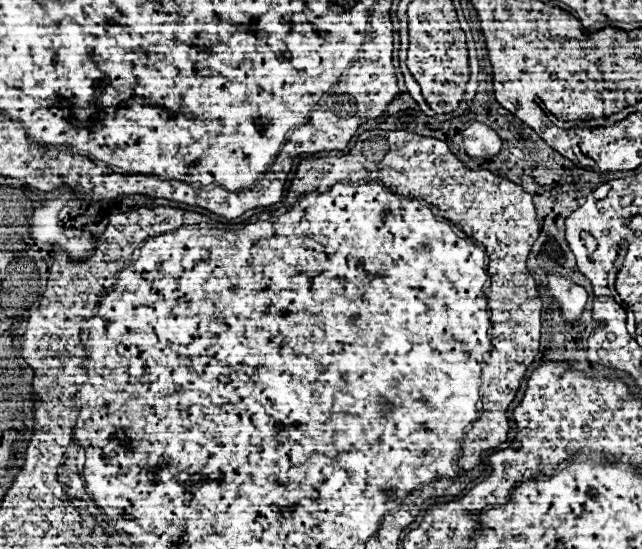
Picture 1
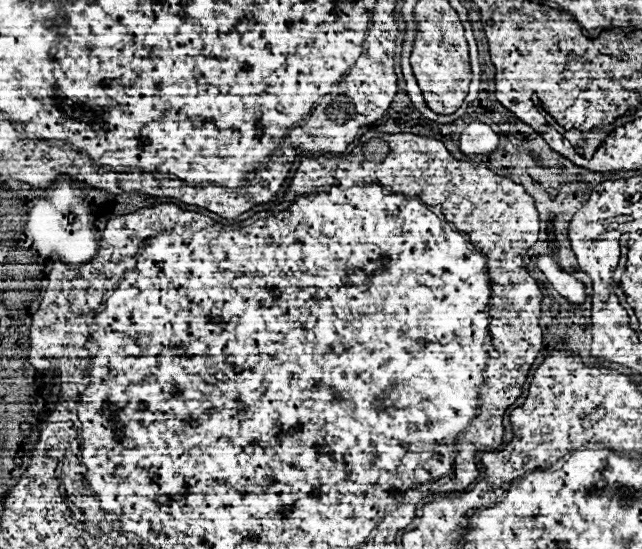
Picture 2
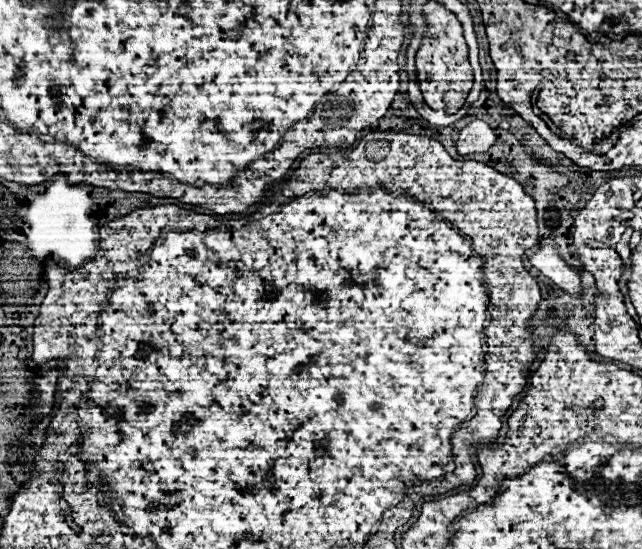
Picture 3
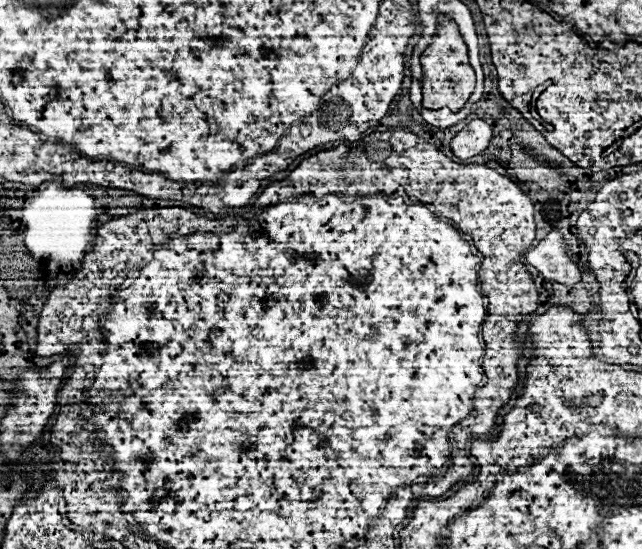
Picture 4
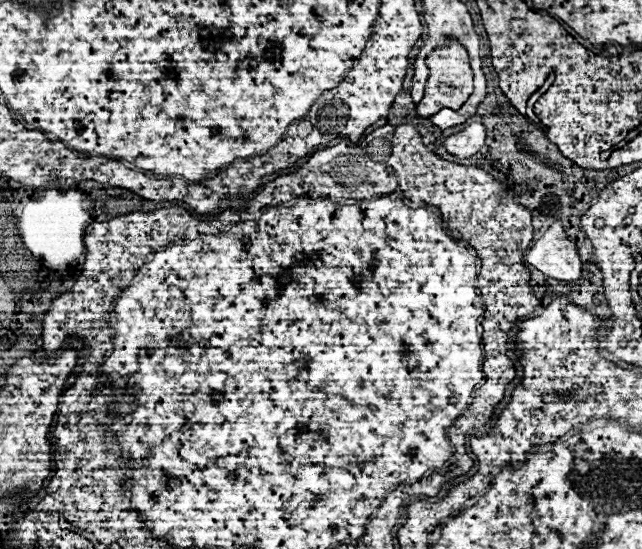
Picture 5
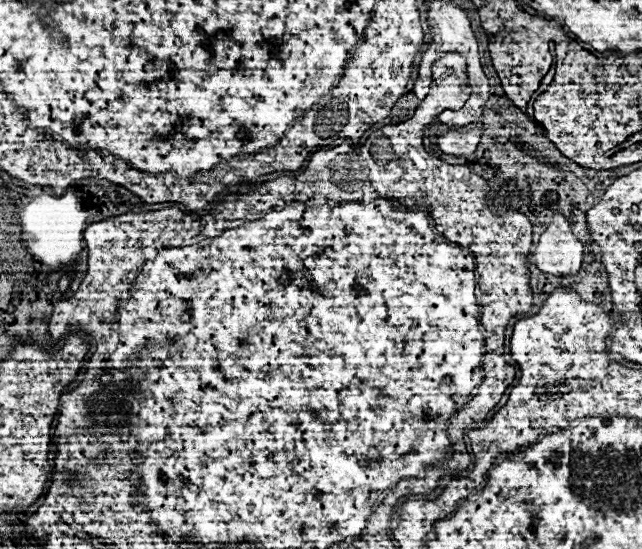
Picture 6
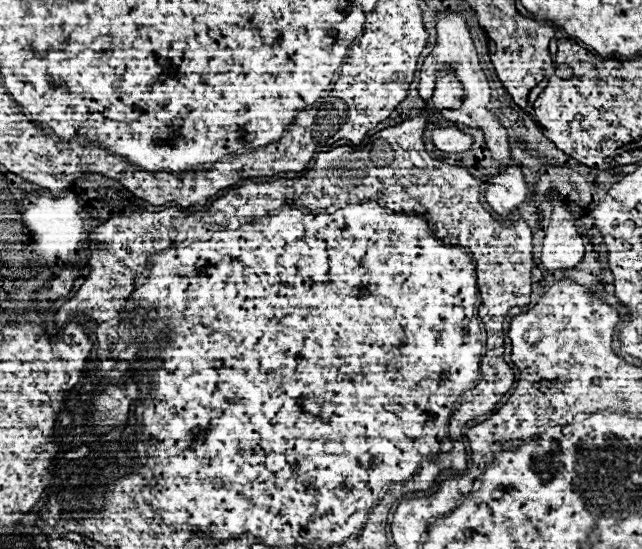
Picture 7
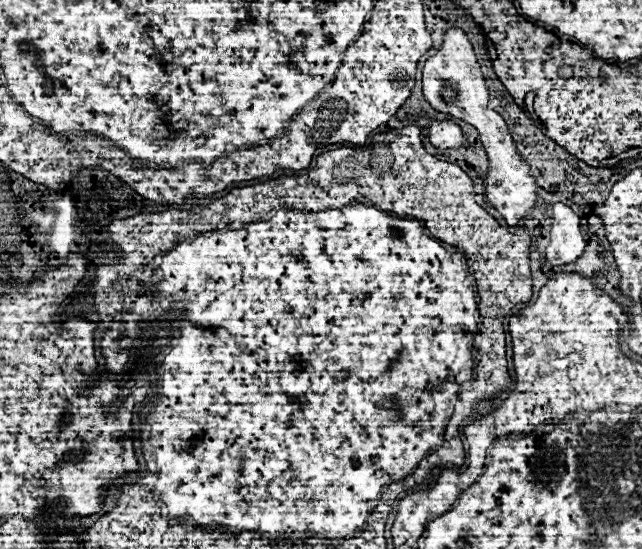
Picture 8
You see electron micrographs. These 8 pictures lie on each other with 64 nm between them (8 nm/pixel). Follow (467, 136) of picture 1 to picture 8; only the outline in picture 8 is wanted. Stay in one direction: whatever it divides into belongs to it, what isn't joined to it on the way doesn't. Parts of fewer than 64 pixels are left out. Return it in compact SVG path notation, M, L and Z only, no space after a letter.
M430 120L426 134L436 148L458 148L466 142L460 126L454 120Z

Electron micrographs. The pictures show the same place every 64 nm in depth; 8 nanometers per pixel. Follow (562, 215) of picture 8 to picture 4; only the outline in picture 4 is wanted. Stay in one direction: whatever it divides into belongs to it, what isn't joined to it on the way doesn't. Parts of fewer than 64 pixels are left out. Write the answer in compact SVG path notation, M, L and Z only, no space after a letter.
M550 230L534 248L526 252L526 262L532 264L544 278L574 286L580 282L580 268L570 258L566 242L558 230Z

